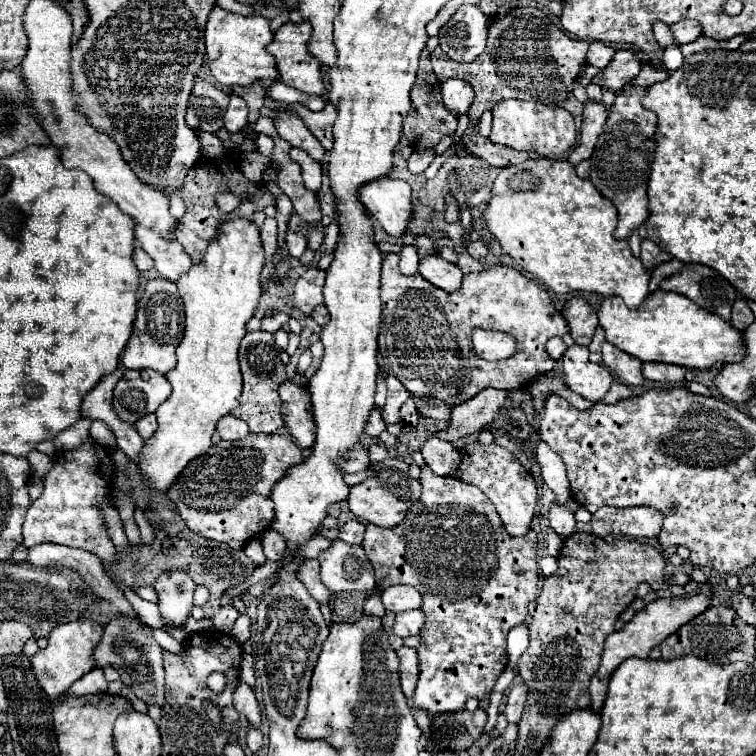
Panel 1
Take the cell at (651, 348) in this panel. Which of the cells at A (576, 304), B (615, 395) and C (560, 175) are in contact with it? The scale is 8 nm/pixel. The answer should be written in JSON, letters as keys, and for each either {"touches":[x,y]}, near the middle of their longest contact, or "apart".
{"A":{"touches":[598,317]},"B":"apart","C":{"touches":[626,303]}}

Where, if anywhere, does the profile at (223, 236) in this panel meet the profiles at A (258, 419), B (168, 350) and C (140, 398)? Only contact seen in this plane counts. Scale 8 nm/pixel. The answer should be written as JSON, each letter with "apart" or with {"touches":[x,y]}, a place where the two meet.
{"A":{"touches":[240,371]},"B":{"touches":[183,327]},"C":{"touches":[168,396]}}

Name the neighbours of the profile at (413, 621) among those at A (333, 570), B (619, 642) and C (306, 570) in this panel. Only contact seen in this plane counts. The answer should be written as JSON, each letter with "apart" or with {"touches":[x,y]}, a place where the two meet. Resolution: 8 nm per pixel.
{"A":"apart","B":"apart","C":"apart"}

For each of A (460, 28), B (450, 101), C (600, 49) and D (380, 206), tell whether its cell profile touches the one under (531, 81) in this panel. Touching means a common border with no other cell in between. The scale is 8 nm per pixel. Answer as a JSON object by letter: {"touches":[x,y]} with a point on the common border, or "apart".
{"A":{"touches":[469,61]},"B":{"touches":[468,83]},"C":{"touches":[586,52]},"D":"apart"}

